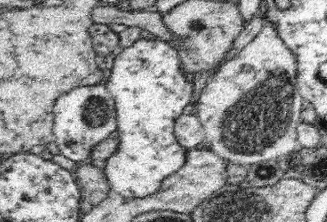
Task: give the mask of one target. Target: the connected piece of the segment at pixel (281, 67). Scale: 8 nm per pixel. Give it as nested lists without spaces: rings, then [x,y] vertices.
[[[264,22],[255,39],[242,48],[236,57],[221,64],[202,90],[196,103],[196,117],[204,128],[204,146],[229,163],[244,166],[271,159],[282,161],[291,152],[296,152],[299,149],[297,124],[301,121],[300,114],[304,107],[304,98],[296,85],[296,61],[295,54],[277,35],[277,27]]]

